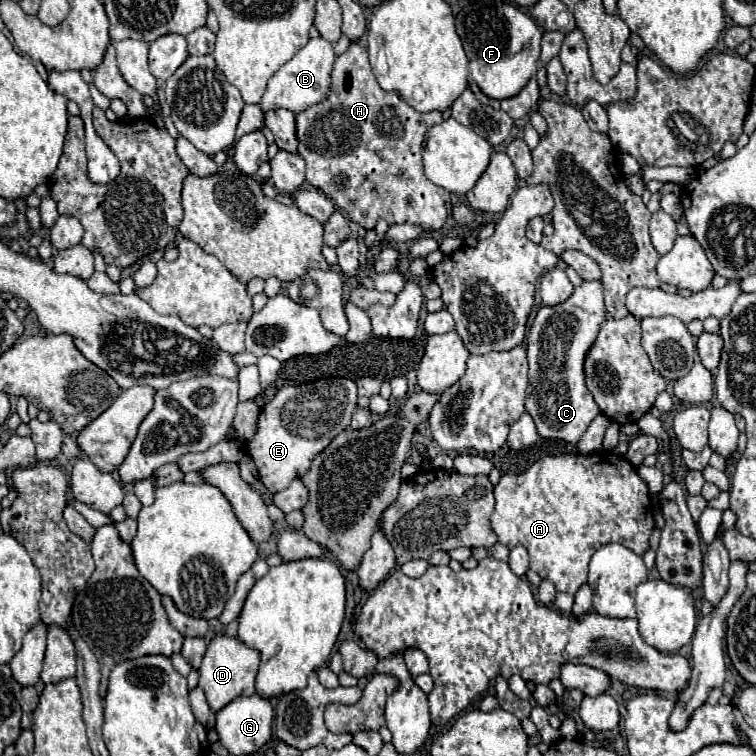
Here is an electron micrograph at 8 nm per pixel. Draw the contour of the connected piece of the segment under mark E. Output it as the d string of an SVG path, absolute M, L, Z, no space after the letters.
M322 378L308 386L282 386L276 396L264 404L258 432L246 446L258 468L258 480L270 492L280 492L288 488L294 478L304 476L312 466L312 458L350 426L356 398L358 388L350 378Z

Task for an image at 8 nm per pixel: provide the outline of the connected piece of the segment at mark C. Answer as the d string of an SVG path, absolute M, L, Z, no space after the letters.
M582 282L578 288L574 288L574 294L556 306L542 306L530 326L528 334L528 378L530 378L530 388L526 396L526 412L532 416L536 430L542 438L552 438L552 440L564 440L570 444L576 444L590 422L600 414L592 394L586 388L586 376L584 376L584 358L588 350L592 348L592 342L596 340L596 334L600 332L600 324L606 320L606 308L604 308L604 294L602 294L602 282Z

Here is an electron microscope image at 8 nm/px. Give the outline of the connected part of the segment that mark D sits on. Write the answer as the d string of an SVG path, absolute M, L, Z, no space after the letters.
M216 636L204 654L202 666L198 668L200 672L200 682L198 686L204 690L206 700L210 704L210 710L222 710L232 702L232 698L238 696L252 696L256 692L254 680L260 664L260 654L248 646L244 646L238 638L228 638L228 636Z

